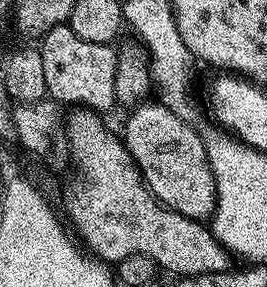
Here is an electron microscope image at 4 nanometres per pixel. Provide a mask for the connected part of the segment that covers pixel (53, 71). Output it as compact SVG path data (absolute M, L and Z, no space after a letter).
M68 24L53 26L44 31L39 49L43 60L43 80L46 95L58 104L70 102L73 108L84 108L106 112L115 106L115 72L117 71L118 51L109 44L95 44L75 36Z

